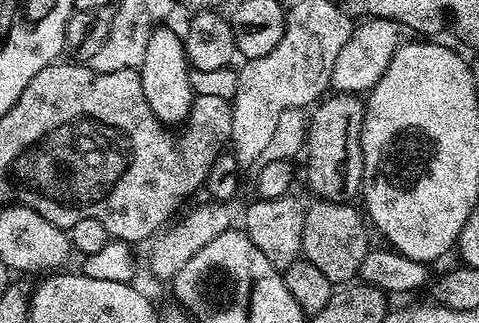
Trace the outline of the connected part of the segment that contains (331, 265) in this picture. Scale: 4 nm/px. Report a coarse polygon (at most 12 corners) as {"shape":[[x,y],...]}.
{"shape":[[347,202],[304,211],[302,257],[351,283],[370,249],[365,215]]}

